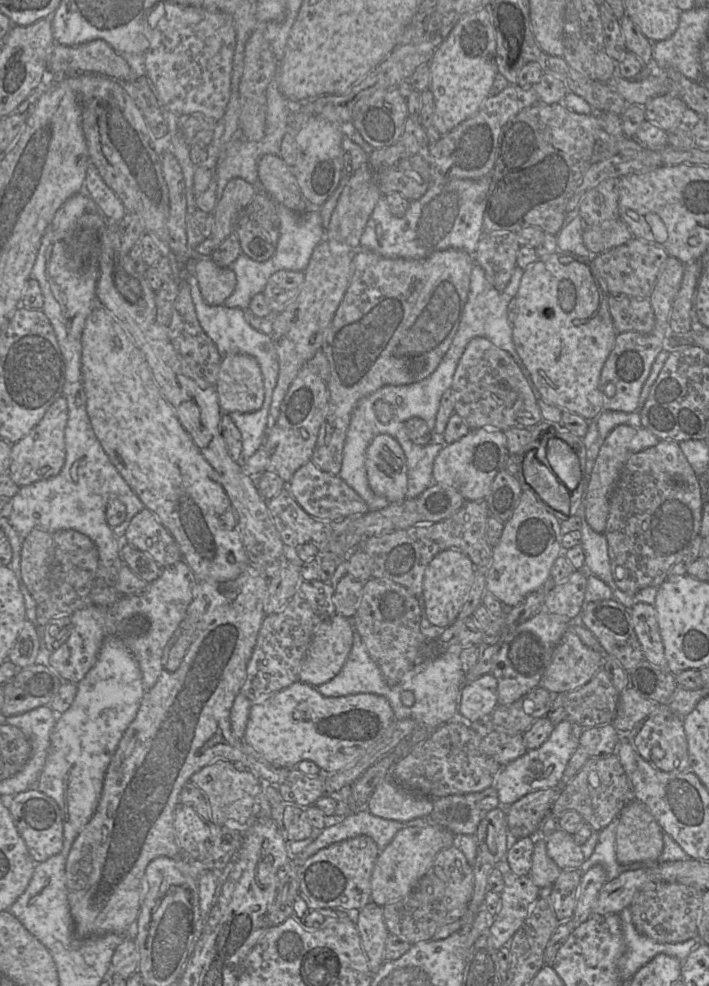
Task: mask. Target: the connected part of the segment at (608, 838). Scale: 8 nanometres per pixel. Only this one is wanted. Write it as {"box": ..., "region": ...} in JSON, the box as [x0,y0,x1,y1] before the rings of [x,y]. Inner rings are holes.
{"box":[580,817,646,882],"region":[[[616,817],[608,826],[599,831],[599,838],[594,852],[580,866],[580,870],[585,873],[594,865],[601,865],[607,875],[607,882],[615,879],[625,871],[645,868],[646,863],[634,862],[629,864],[620,864],[616,860],[616,830],[618,826],[618,817]]]}

